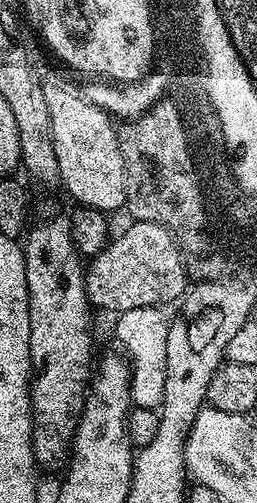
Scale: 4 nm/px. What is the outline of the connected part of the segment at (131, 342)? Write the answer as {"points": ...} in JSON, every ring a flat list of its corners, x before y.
{"points":[[166,305,148,306,122,311,118,315,115,334,123,346,132,370,132,392,130,399,139,407,158,409,162,402,166,384,167,337,173,319,172,311]]}

